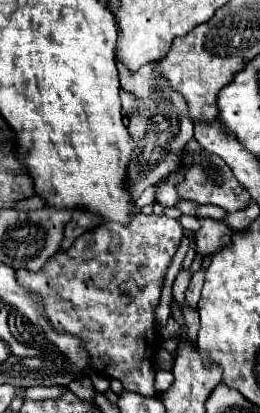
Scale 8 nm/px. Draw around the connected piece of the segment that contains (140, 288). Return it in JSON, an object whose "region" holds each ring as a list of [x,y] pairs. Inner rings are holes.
{"region":[[[133,215],[129,225],[105,223],[85,235],[77,237],[69,251],[57,253],[41,271],[17,269],[17,283],[31,295],[41,297],[45,317],[57,333],[75,335],[81,339],[83,349],[89,353],[89,363],[95,371],[109,379],[119,379],[127,391],[135,391],[145,397],[155,397],[153,387],[153,355],[157,351],[157,329],[155,329],[155,307],[159,305],[161,285],[165,271],[183,239],[183,227],[177,219],[165,215]]]}

